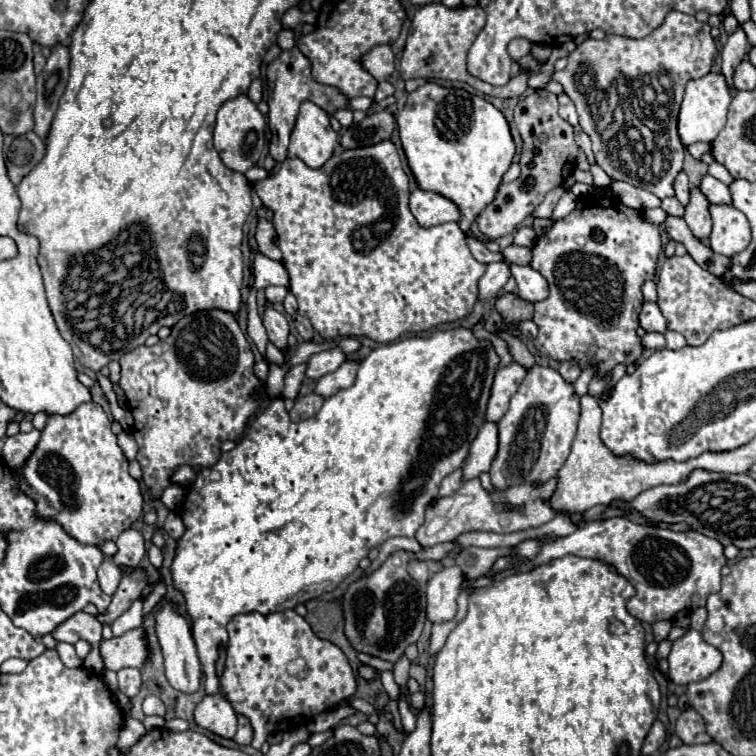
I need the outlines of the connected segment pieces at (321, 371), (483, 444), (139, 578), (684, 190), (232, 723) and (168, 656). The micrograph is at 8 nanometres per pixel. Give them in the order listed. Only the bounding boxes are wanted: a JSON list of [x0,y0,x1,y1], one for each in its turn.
[[307,346,347,380],[463,422,497,480],[97,570,147,624],[675,172,689,206],[195,694,237,738],[155,602,201,694]]

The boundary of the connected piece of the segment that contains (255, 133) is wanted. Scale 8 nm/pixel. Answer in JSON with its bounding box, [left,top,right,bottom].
[215,94,265,174]

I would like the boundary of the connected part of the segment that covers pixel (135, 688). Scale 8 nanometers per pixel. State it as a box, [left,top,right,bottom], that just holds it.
[117,668,141,696]

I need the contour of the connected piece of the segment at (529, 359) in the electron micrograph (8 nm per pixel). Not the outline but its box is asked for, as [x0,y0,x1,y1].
[497,330,535,370]

